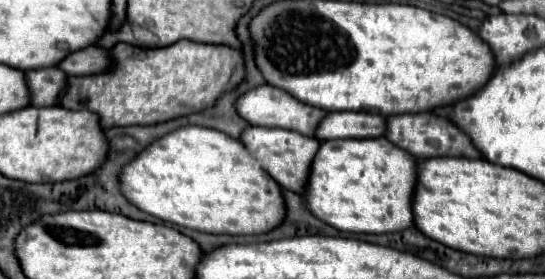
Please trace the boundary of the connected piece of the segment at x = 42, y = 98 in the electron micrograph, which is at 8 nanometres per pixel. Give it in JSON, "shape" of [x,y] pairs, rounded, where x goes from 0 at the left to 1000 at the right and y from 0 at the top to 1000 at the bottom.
{"shape":[[[68,244],[46,258],[46,301],[53,323],[53,373],[61,380],[101,380],[101,344],[116,315],[119,258],[108,244]]]}

